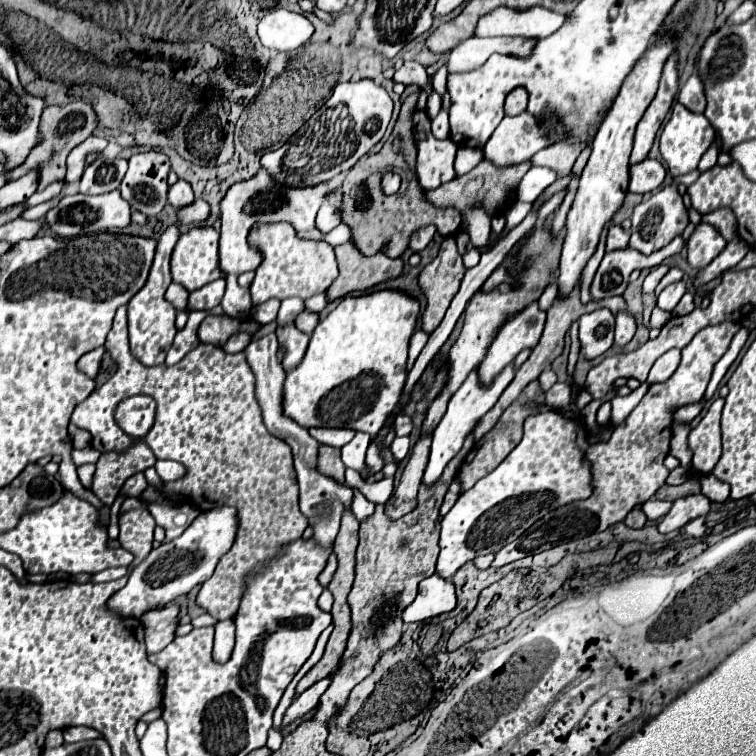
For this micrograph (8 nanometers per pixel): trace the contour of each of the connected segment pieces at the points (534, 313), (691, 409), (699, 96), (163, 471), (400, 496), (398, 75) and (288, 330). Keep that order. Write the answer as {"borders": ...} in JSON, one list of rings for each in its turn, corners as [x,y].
{"borders":[[[[536,302],[526,306],[524,310],[506,318],[506,322],[498,328],[496,338],[488,346],[486,358],[478,366],[478,378],[482,386],[490,386],[494,378],[514,362],[514,358],[524,348],[534,348],[540,342],[540,334],[544,330],[546,314],[538,308]]],[[[688,404],[688,406],[682,406],[674,412],[674,422],[676,424],[690,424],[702,410],[702,404]]],[[[692,74],[688,78],[688,82],[680,88],[678,92],[678,102],[684,104],[688,110],[692,112],[702,112],[706,106],[706,96],[704,96],[704,88],[702,82],[698,78],[698,74]]],[[[158,460],[156,462],[156,472],[162,480],[170,482],[170,480],[178,480],[180,476],[184,476],[184,466],[178,464],[178,462],[172,462],[172,460]]],[[[426,434],[416,442],[412,456],[410,456],[410,460],[402,472],[398,488],[394,490],[390,500],[384,504],[388,518],[392,518],[392,520],[402,518],[404,514],[408,514],[410,510],[416,508],[416,494],[418,494],[422,474],[426,469],[431,442],[432,434]]],[[[406,61],[400,69],[396,70],[393,80],[405,85],[417,84],[425,89],[427,96],[432,90],[432,83],[428,79],[426,68],[415,61]]],[[[286,326],[278,330],[278,340],[286,348],[286,356],[282,360],[284,370],[294,370],[300,364],[300,358],[304,358],[304,350],[308,348],[308,336],[294,326]]]]}

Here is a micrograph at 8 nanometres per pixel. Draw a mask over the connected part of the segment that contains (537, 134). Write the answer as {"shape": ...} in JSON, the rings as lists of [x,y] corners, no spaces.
{"shape":[[[528,112],[512,118],[504,116],[484,146],[484,160],[492,162],[492,166],[500,166],[500,170],[530,160],[538,150],[550,144],[544,138],[546,130],[540,128],[538,120]]]}

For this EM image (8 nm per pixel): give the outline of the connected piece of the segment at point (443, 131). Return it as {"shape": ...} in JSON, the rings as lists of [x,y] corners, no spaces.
{"shape":[[[441,106],[441,110],[434,120],[431,122],[431,131],[435,138],[444,140],[449,138],[450,124],[448,113]]]}

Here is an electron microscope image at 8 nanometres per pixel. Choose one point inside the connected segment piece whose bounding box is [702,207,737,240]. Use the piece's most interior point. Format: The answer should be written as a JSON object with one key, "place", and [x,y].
{"place":[724,219]}

